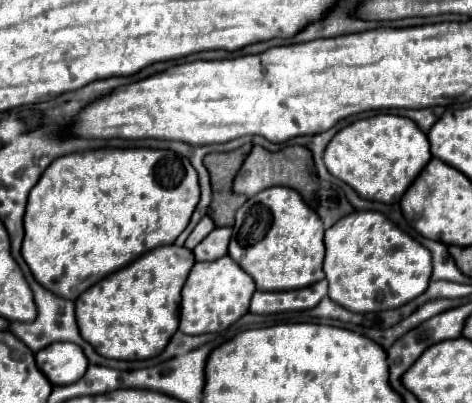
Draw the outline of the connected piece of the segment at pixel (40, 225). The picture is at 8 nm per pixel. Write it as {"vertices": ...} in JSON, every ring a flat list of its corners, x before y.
{"vertices":[[106,147,63,155,47,167,39,183,31,189,21,255,45,289,75,301,99,279,129,265,143,253,175,243,197,207,199,195,197,171,187,157,169,149]]}

